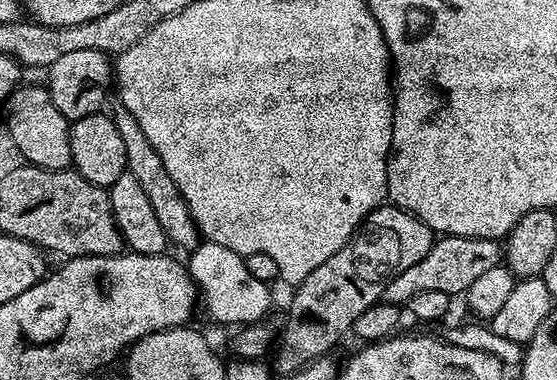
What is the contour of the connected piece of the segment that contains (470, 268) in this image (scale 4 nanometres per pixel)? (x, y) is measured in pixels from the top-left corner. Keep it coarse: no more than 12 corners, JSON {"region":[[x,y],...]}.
{"region":[[445,235],[383,287],[382,302],[462,296],[500,266],[500,240]]}

